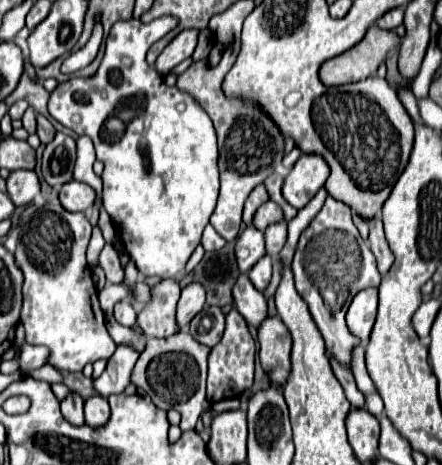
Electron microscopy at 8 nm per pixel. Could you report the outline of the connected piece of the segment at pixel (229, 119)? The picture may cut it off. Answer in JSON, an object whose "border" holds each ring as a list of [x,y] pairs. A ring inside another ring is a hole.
{"border":[[[224,53],[216,67],[210,67],[206,59],[200,59],[192,63],[178,77],[178,83],[176,83],[178,89],[188,91],[202,103],[218,135],[220,195],[218,195],[218,205],[210,217],[210,225],[226,241],[234,241],[238,237],[240,223],[242,223],[242,207],[250,191],[256,185],[264,183],[264,179],[272,175],[276,167],[280,167],[282,157],[284,157],[284,137],[280,135],[278,127],[264,113],[260,113],[260,109],[256,109],[252,103],[242,103],[238,99],[224,97],[222,79],[230,71],[234,61],[236,61],[236,53]],[[258,123],[260,123],[260,131],[258,131]]]}

